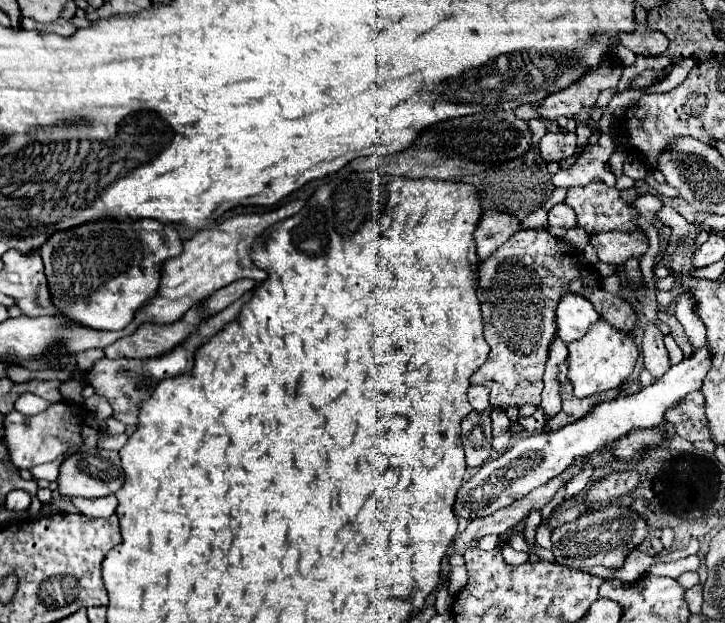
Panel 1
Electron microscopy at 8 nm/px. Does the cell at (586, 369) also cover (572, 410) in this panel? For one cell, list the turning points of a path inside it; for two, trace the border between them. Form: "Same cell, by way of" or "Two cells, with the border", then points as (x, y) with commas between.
Two cells, with the border (567, 361), (568, 379), (570, 380), (570, 385), (573, 385), (573, 394), (577, 398), (585, 399), (619, 388)

